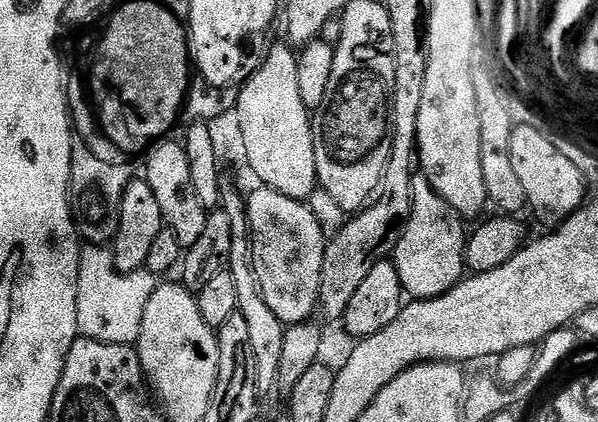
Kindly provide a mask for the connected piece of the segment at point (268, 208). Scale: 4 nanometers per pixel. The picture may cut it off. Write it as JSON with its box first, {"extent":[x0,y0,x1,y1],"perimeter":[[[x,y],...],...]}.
{"extent":[246,187,329,326],"perimeter":[[[255,187],[255,190],[250,194],[246,194],[247,202],[247,231],[251,236],[251,265],[255,269],[255,278],[259,284],[259,290],[263,292],[265,303],[269,303],[269,308],[272,309],[273,315],[277,315],[277,319],[283,321],[284,326],[300,325],[302,321],[310,321],[316,315],[319,309],[319,288],[321,287],[321,267],[323,266],[323,256],[327,250],[329,238],[323,234],[321,223],[317,223],[317,215],[313,215],[313,211],[304,202],[294,201],[289,199],[289,195],[281,195],[277,191],[266,187]]]}

